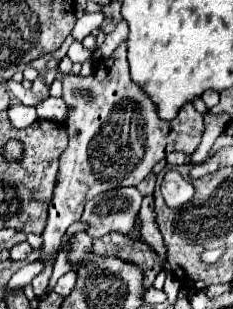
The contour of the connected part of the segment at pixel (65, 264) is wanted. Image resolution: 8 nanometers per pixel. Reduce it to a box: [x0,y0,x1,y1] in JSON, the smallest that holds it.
[50,250,80,291]

